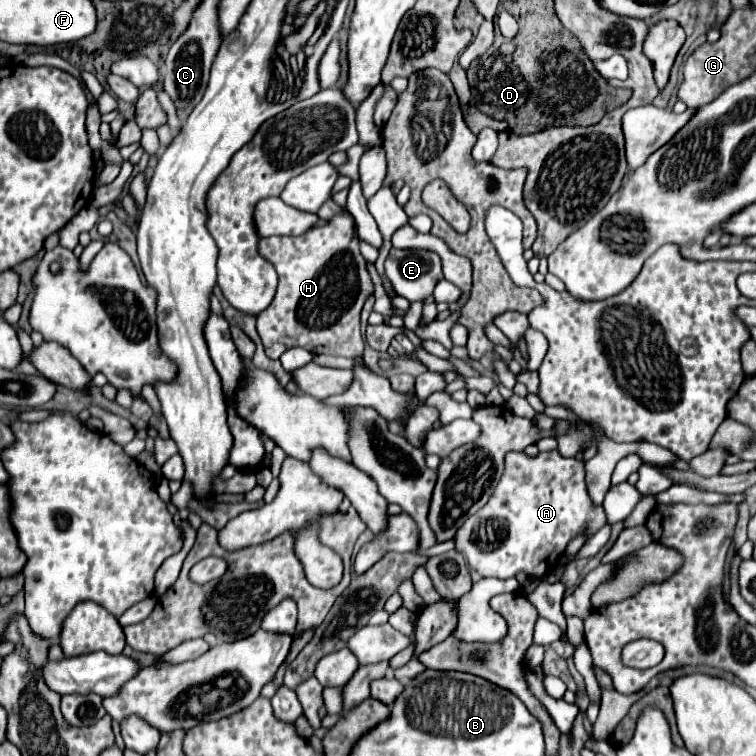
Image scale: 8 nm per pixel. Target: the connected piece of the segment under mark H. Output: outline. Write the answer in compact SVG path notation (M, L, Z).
M338 214L324 226L312 228L296 238L262 238L260 252L272 260L278 276L282 276L272 304L256 320L265 353L270 358L280 358L288 348L300 346L312 354L360 356L364 350L360 310L372 292L372 280L366 270L366 260L358 250L352 214Z

